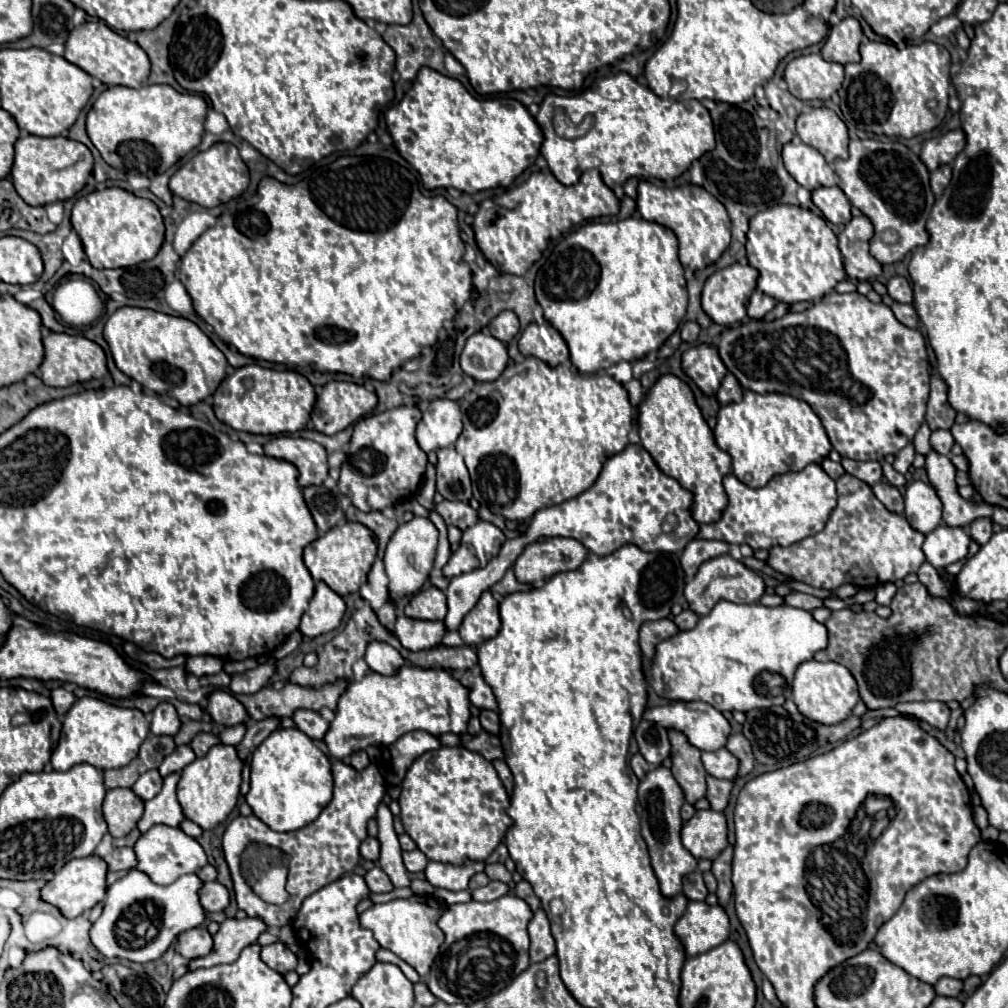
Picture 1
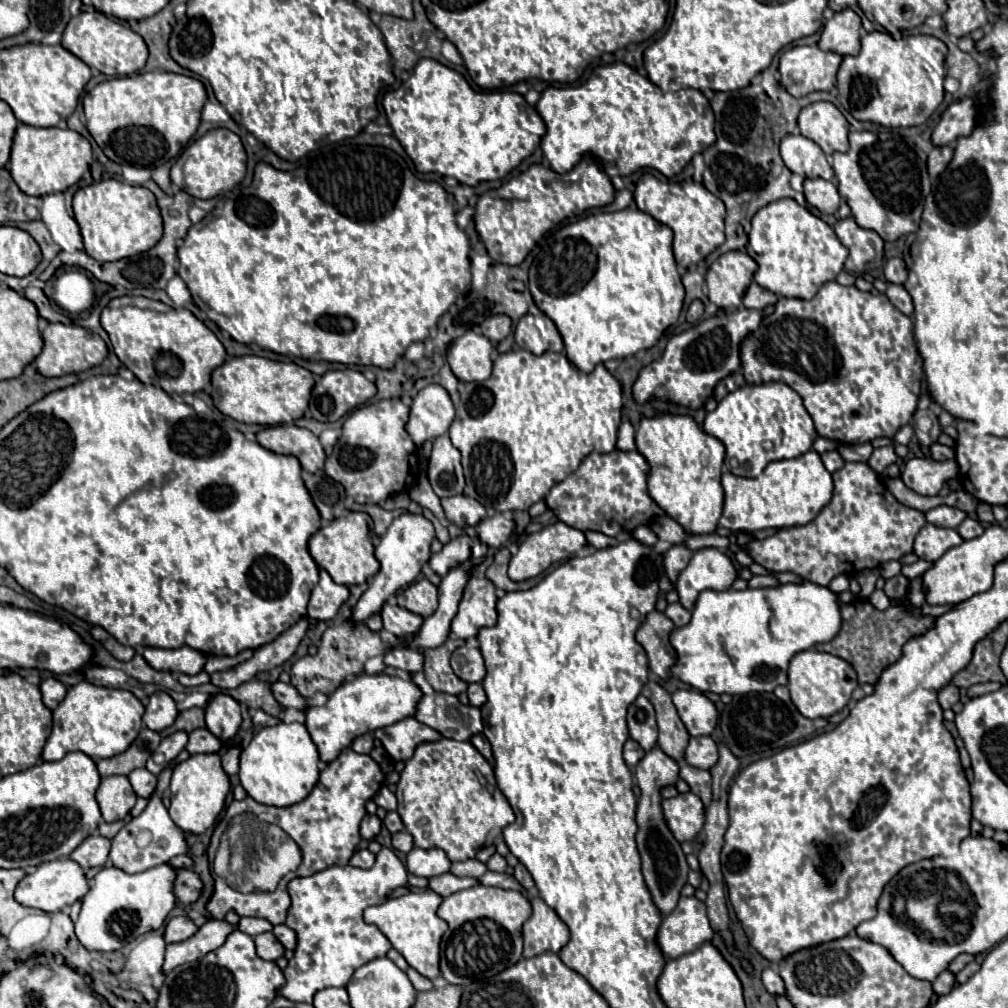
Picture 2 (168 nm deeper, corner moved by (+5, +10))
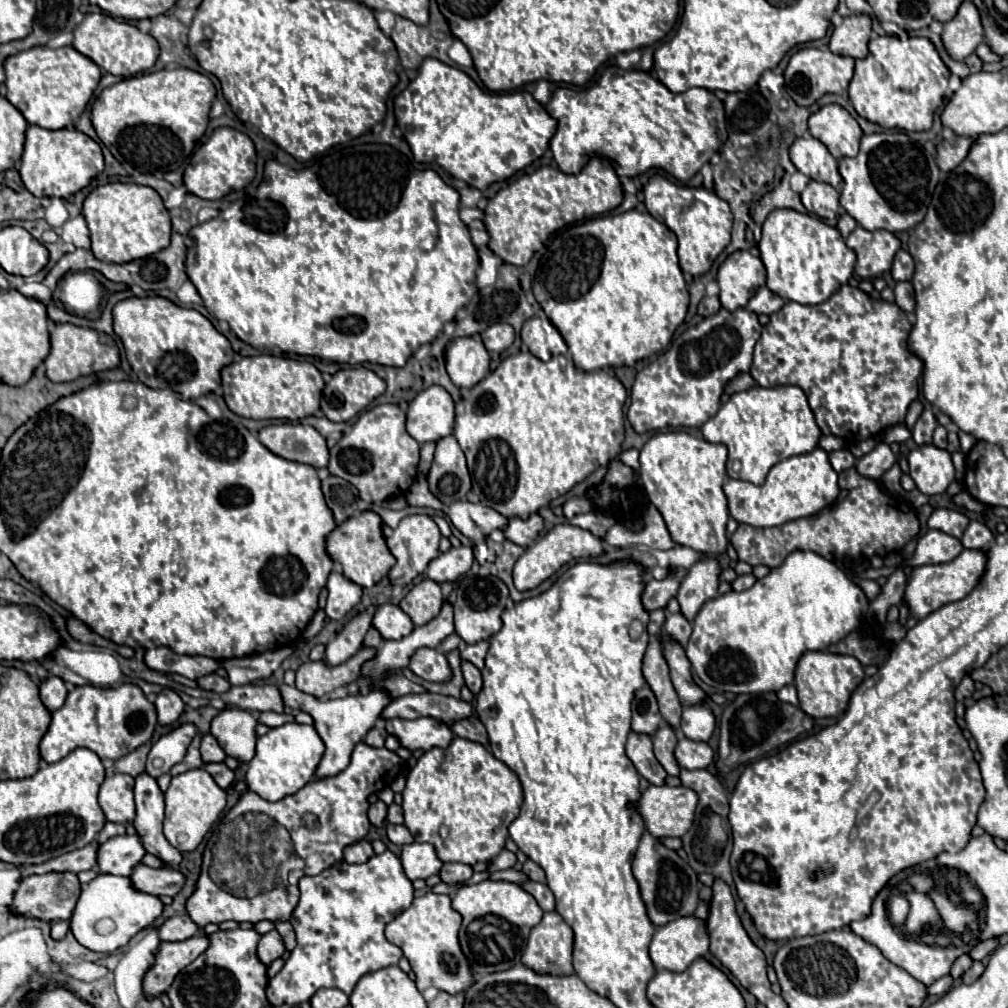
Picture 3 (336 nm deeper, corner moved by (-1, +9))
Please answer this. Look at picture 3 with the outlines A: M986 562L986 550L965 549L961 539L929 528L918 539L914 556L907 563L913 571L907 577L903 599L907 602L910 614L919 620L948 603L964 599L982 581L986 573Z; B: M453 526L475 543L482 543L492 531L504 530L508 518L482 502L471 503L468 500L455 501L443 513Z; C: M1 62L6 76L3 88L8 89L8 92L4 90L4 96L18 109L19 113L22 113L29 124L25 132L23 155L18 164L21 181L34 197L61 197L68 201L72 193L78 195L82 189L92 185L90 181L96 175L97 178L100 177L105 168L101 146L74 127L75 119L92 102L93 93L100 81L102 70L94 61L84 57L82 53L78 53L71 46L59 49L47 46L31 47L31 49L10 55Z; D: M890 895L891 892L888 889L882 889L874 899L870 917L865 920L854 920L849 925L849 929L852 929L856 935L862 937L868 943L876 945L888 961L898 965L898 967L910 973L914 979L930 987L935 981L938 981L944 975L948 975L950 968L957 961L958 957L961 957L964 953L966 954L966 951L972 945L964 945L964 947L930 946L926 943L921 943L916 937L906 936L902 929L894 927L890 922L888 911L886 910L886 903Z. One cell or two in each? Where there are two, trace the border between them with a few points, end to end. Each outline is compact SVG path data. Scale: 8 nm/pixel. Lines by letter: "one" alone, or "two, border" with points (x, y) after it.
A: two, border (964, 547), (948, 562), (921, 564), (913, 568)
B: one
C: two, border (29, 124), (37, 124), (44, 128), (53, 129), (73, 127)
D: one

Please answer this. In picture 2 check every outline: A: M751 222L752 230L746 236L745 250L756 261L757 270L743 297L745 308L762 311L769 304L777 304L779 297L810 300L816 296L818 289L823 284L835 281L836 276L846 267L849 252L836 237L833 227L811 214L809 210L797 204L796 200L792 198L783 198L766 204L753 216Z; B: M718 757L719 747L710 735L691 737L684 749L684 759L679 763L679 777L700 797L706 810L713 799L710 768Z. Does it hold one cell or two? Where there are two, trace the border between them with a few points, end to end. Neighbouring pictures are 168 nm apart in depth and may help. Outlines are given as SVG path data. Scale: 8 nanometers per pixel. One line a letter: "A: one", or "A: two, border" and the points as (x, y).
A: two, border (753, 281), (769, 289), (778, 297)
B: two, border (682, 761), (696, 767), (709, 771)

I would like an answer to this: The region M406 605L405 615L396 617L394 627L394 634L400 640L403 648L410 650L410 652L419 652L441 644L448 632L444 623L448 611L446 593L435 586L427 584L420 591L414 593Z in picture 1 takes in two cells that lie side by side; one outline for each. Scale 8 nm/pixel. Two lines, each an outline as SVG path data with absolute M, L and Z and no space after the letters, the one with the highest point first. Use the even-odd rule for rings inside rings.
M430 584L411 596L404 614L416 620L444 621L447 614L446 593Z
M404 615L396 617L394 634L410 652L429 650L441 644L447 627L444 621L416 620Z

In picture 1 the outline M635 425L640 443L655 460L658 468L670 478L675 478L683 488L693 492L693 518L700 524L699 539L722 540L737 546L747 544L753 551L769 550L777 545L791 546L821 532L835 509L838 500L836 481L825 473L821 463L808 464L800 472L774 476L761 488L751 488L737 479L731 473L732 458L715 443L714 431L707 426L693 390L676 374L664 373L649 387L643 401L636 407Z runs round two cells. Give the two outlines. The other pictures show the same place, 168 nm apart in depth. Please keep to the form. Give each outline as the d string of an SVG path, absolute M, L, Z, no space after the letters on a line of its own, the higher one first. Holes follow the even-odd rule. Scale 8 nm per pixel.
M673 373L660 375L636 407L635 425L640 443L658 468L693 492L693 518L700 525L718 520L728 503L722 480L732 471L732 458L715 443L714 431L707 426L689 384Z
M812 463L805 466L800 472L787 472L774 476L769 483L761 488L751 488L741 482L734 474L727 473L722 480L728 498L727 507L715 522L700 525L699 539L722 540L729 544L741 546L749 545L753 551L775 546L791 546L804 538L813 536L825 528L831 512L837 504L836 481L831 479L823 470L821 463Z

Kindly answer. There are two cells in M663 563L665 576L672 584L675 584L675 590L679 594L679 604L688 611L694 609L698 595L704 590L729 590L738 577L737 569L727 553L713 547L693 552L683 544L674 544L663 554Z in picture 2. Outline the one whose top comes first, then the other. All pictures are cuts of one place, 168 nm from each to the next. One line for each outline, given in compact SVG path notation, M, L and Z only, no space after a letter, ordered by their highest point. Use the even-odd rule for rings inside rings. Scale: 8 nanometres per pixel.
M674 544L663 554L665 576L675 584L680 573L688 567L693 551L683 544Z
M713 547L696 550L696 552L693 552L688 567L679 574L675 583L675 590L680 597L679 604L682 604L688 611L692 611L700 593L704 590L729 590L737 577L737 569L725 551Z

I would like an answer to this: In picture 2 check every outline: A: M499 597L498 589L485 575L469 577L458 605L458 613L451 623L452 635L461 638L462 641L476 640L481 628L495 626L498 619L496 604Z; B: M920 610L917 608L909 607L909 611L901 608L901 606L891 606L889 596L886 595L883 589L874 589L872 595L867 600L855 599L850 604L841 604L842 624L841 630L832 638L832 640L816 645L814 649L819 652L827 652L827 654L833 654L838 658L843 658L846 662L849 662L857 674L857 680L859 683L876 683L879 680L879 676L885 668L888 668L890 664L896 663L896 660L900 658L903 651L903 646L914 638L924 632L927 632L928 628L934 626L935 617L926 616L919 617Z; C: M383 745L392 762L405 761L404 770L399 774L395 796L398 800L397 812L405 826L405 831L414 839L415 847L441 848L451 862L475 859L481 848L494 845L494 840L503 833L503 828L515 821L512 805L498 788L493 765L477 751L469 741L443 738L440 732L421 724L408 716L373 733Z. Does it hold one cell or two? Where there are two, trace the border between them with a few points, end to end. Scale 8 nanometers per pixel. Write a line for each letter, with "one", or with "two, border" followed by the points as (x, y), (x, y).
A: one
B: two, border (866, 600), (881, 610), (891, 606)
C: two, border (442, 737), (435, 741), (424, 741), (407, 761)

